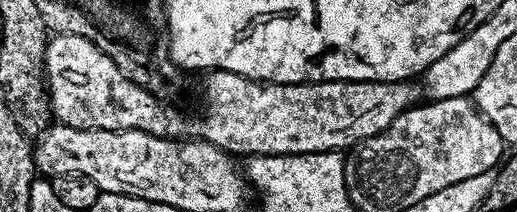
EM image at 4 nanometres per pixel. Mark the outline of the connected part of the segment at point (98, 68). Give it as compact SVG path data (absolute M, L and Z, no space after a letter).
M55 34L48 39L43 55L45 87L51 101L51 115L71 128L101 130L141 130L168 138L198 138L217 146L235 158L248 156L289 156L306 152L350 150L365 138L388 128L406 108L420 99L421 92L411 82L386 80L316 80L310 84L269 84L250 80L241 74L211 70L203 84L203 109L199 116L182 116L152 92L137 86L93 42L80 36Z

